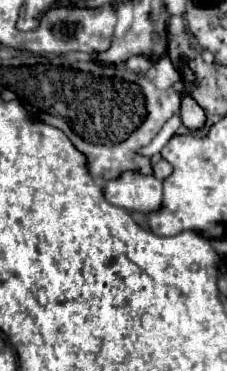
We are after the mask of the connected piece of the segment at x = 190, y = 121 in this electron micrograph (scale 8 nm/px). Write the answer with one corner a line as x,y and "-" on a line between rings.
184,93
182,97
182,109
180,109
180,115
182,115
182,123
188,127
188,129
200,129
206,121
206,115
204,115
204,109
188,95

